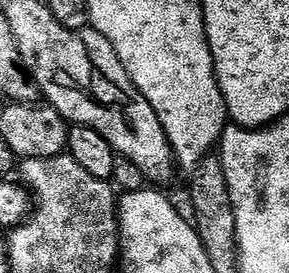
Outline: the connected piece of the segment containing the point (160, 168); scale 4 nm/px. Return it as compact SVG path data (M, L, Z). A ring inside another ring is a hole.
M87 26L87 48L89 48L93 60L101 66L101 70L105 70L111 76L111 82L125 86L125 92L131 96L131 100L135 104L125 104L125 108L115 108L115 110L109 110L107 114L103 114L103 112L95 114L93 106L77 106L77 92L75 90L71 90L71 88L59 90L57 80L40 80L37 83L40 95L52 104L56 112L70 125L82 124L99 134L103 134L103 138L107 138L107 142L112 146L118 157L124 158L126 156L139 171L149 172L151 179L171 179L175 157L155 110L151 110L147 98L143 98L143 94L139 94L139 90L131 82L123 62L119 62L115 50L111 46L111 42L107 42L107 38L103 38L103 34L96 32L92 26ZM93 116L97 116L97 118L93 118ZM93 120L97 120L97 122L93 122Z

